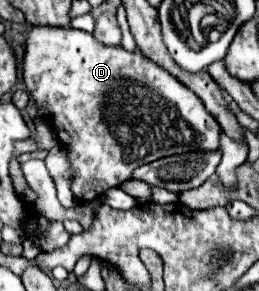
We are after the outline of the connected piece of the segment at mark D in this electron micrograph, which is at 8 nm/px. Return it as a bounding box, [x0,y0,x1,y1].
[24,26,222,202]

